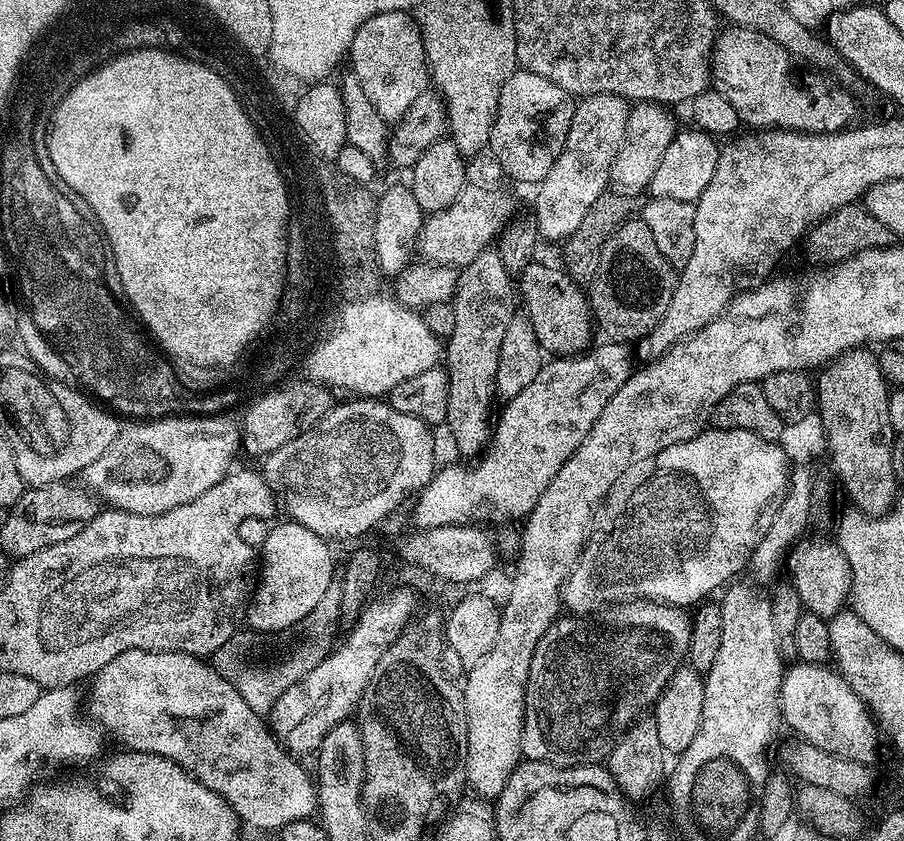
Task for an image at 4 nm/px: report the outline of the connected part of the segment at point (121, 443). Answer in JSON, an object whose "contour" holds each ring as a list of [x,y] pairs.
{"contour":[[[185,414],[183,416],[165,416],[152,418],[147,422],[132,422],[121,427],[118,438],[110,442],[106,454],[98,458],[86,470],[87,483],[110,504],[113,509],[130,514],[150,514],[160,516],[166,510],[174,510],[174,506],[182,506],[198,498],[198,494],[206,494],[210,486],[218,486],[222,478],[233,471],[232,458],[240,444],[236,429],[219,415],[198,416]]]}

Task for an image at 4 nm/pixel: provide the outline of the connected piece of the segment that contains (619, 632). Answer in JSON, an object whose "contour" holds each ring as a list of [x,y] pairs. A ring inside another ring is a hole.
{"contour":[[[629,602],[609,624],[597,628],[560,628],[542,634],[534,658],[530,658],[530,674],[524,683],[524,729],[520,751],[524,760],[543,760],[559,768],[575,764],[598,764],[612,753],[614,735],[623,733],[647,706],[655,705],[669,678],[688,655],[692,624],[685,609],[674,604]]]}

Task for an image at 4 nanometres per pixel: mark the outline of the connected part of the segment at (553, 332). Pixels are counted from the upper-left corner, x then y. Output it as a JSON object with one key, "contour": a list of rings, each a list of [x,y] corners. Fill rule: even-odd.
{"contour":[[[533,262],[525,266],[518,273],[518,300],[522,305],[523,315],[528,317],[530,326],[534,326],[534,338],[538,338],[540,347],[545,353],[553,357],[575,356],[587,349],[593,343],[592,328],[594,332],[594,317],[592,306],[585,289],[577,284],[563,267],[551,268],[548,264]]]}

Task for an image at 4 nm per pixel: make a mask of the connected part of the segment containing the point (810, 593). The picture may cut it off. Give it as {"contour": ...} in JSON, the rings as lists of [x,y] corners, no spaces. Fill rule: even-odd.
{"contour":[[[805,534],[789,547],[786,553],[787,575],[798,590],[805,609],[819,616],[831,618],[849,603],[852,591],[850,562],[835,539]]]}

